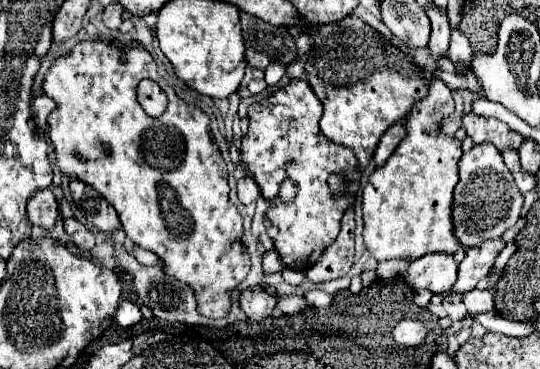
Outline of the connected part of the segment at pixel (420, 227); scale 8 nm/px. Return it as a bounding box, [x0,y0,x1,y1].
[362,81,462,261]

